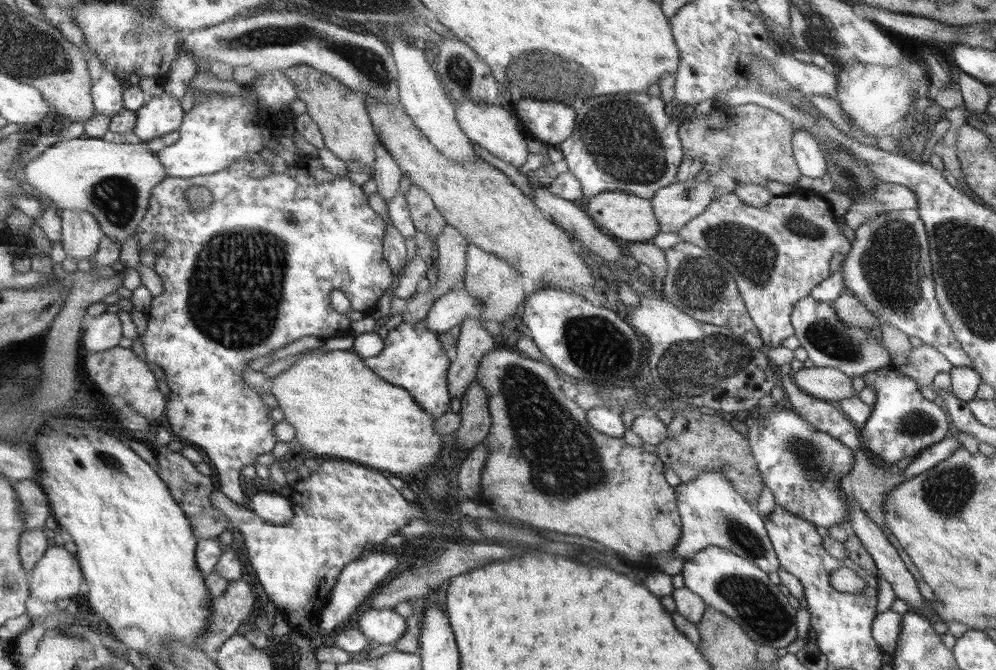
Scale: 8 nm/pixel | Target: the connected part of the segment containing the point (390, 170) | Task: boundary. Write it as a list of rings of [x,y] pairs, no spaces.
[[[378,140],[376,142],[376,161],[374,162],[373,176],[376,181],[377,192],[380,198],[386,203],[398,194],[400,180],[402,180],[402,170],[394,156],[387,150],[387,147]]]

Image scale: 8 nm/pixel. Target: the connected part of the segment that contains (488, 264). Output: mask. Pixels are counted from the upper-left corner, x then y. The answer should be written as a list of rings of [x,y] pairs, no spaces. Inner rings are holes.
[[[474,244],[467,246],[467,270],[462,285],[468,294],[474,295],[484,303],[480,320],[502,323],[516,313],[520,303],[526,300],[524,294],[524,277],[512,266],[500,260],[496,255],[484,252]]]

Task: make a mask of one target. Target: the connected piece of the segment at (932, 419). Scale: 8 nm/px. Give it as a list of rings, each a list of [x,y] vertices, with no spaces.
[[[893,365],[876,372],[864,374],[865,386],[876,392],[876,402],[874,409],[870,412],[868,422],[861,427],[862,449],[871,456],[880,456],[882,462],[895,466],[901,458],[913,458],[923,452],[924,448],[938,444],[946,434],[950,432],[952,418],[946,414],[946,409],[942,410],[934,401],[930,401],[920,392],[920,384],[915,379],[903,375],[893,370]]]

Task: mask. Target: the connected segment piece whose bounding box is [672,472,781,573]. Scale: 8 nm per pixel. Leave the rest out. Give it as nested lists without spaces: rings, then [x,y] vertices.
[[[702,472],[693,482],[676,486],[676,500],[681,518],[681,536],[674,551],[684,561],[690,560],[696,552],[709,546],[724,547],[744,558],[752,559],[760,569],[770,572],[780,570],[778,555],[769,539],[764,517],[755,504],[749,503],[720,472]]]

